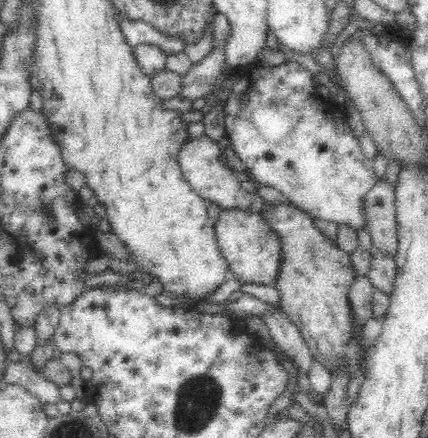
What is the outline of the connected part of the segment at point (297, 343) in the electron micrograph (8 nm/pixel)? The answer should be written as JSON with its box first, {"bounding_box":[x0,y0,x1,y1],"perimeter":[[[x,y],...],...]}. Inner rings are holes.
{"bounding_box":[259,305,311,374],"perimeter":[[[268,305],[268,308],[259,317],[268,326],[273,342],[292,357],[293,364],[300,366],[302,373],[307,374],[310,370],[311,353],[301,336],[298,325],[290,317],[290,314],[287,314],[280,307]]]}

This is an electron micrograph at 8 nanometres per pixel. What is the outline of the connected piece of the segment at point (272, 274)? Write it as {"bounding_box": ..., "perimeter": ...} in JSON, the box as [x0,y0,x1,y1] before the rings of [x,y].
{"bounding_box":[214,206,280,285],"perimeter":[[[250,206],[221,207],[214,221],[217,246],[222,257],[229,263],[231,275],[242,283],[274,285],[280,262],[280,243],[275,232],[264,222],[262,215],[252,212]]]}

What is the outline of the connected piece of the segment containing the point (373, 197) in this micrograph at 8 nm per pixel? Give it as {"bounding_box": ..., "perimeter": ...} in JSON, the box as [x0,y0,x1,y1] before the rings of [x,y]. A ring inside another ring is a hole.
{"bounding_box":[361,179,397,254],"perimeter":[[[385,179],[361,196],[363,224],[372,236],[373,244],[396,254],[397,224],[396,193]]]}

